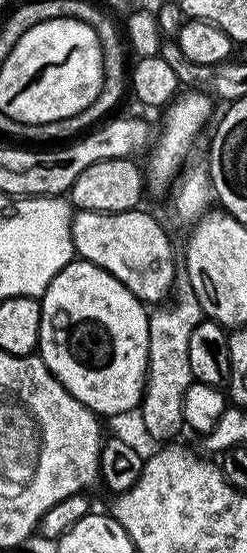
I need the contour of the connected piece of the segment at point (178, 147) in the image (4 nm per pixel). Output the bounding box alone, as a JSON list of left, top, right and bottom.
[144,90,216,196]

